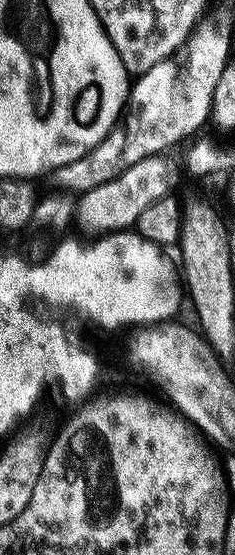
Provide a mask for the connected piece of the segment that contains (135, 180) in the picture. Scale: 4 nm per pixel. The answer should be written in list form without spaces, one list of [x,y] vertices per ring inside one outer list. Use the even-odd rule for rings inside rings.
[[[165,153],[148,156],[132,164],[132,168],[120,172],[116,180],[108,180],[108,184],[85,191],[77,199],[77,224],[91,230],[94,236],[131,229],[148,204],[156,204],[156,200],[167,197],[173,191],[170,189],[174,186],[174,166],[166,157]]]

